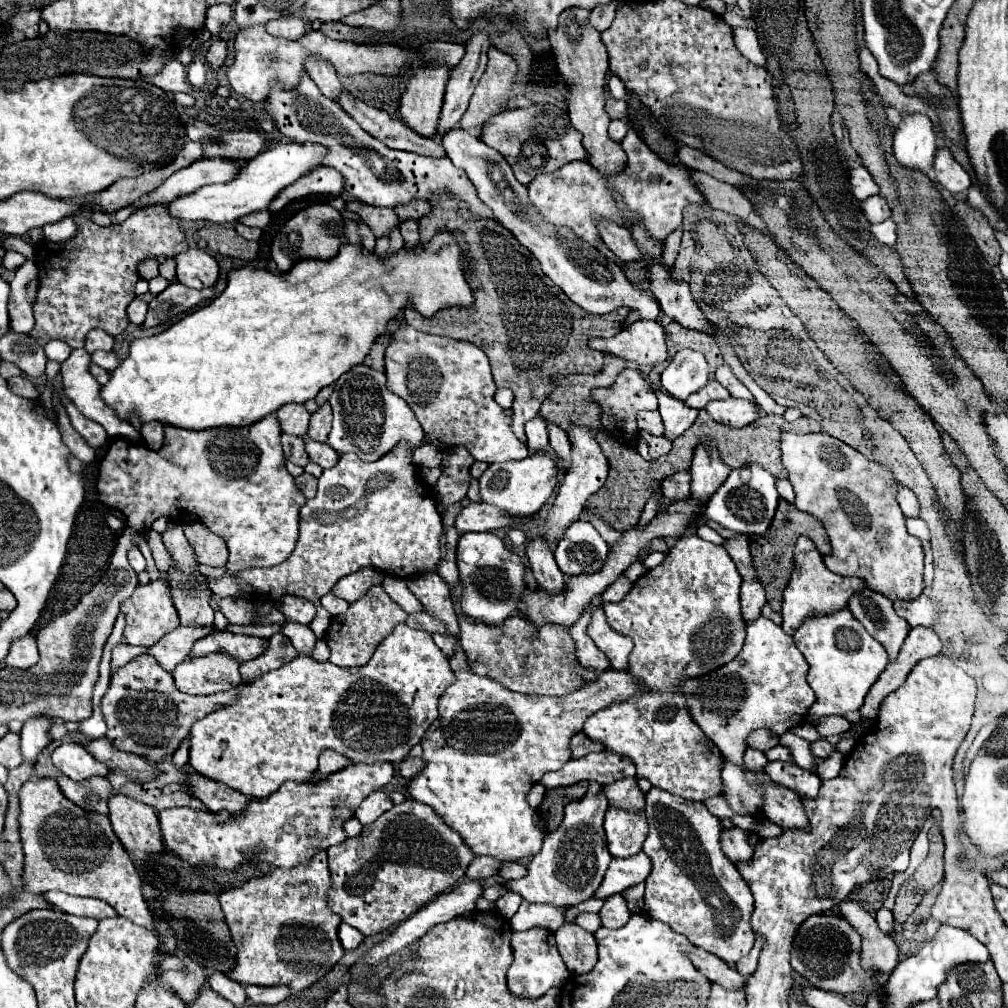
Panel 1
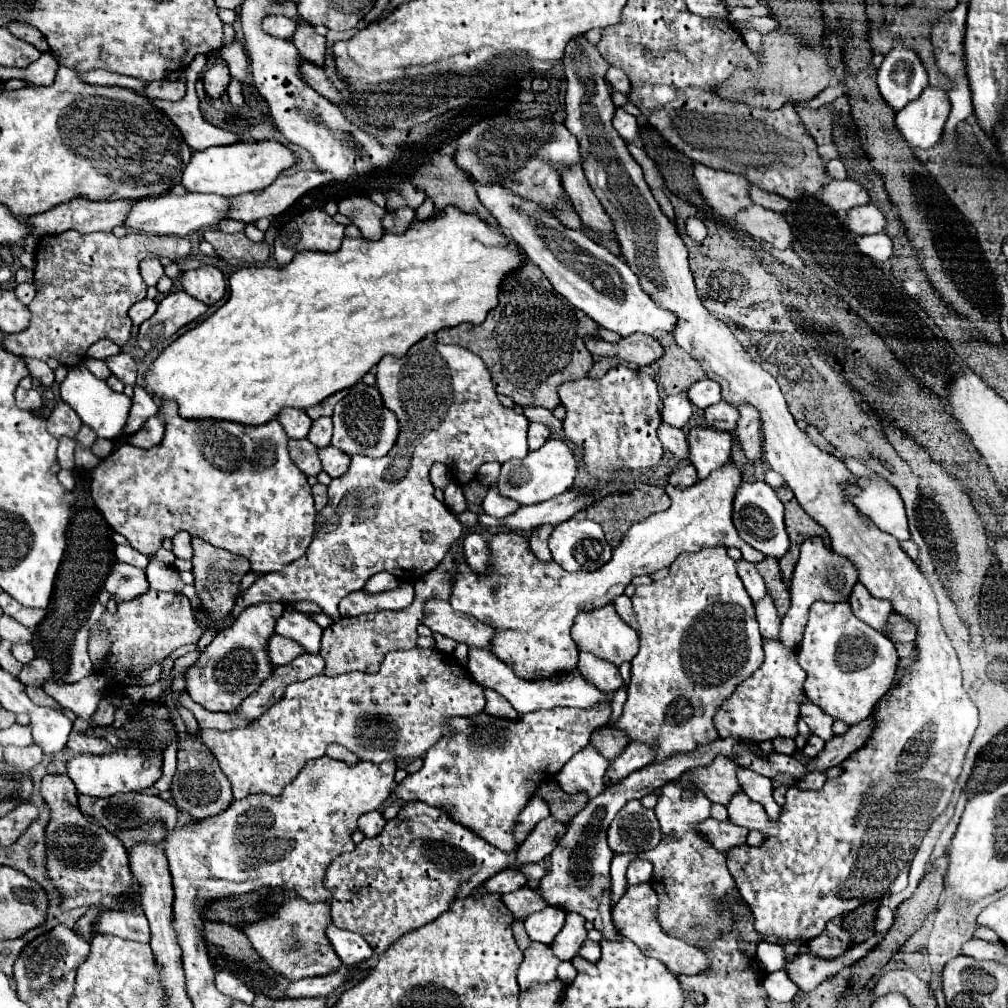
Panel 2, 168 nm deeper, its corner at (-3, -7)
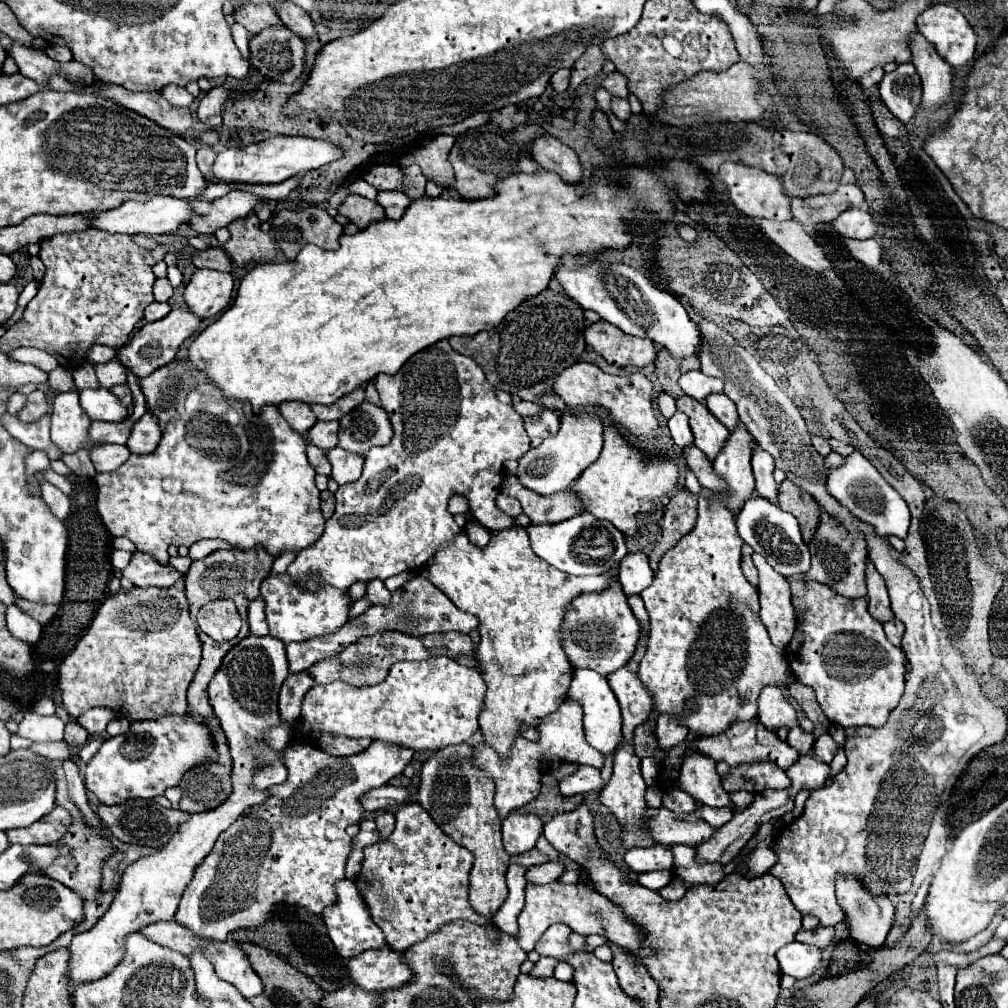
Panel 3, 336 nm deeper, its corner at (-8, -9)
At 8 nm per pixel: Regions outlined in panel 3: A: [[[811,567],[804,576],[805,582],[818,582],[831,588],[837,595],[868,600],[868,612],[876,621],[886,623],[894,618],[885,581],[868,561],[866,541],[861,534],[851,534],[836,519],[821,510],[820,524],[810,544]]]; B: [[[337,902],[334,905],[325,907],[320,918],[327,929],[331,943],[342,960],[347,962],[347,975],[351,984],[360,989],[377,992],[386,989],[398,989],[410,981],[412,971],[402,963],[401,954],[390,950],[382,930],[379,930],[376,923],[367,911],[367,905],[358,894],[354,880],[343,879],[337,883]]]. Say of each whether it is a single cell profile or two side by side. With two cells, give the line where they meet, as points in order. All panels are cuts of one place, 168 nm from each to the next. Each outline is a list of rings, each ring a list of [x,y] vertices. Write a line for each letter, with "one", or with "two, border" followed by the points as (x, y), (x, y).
A: two, border (868, 561), (864, 569), (865, 596)
B: two, border (385, 946), (364, 950), (356, 957), (349, 958), (346, 961)

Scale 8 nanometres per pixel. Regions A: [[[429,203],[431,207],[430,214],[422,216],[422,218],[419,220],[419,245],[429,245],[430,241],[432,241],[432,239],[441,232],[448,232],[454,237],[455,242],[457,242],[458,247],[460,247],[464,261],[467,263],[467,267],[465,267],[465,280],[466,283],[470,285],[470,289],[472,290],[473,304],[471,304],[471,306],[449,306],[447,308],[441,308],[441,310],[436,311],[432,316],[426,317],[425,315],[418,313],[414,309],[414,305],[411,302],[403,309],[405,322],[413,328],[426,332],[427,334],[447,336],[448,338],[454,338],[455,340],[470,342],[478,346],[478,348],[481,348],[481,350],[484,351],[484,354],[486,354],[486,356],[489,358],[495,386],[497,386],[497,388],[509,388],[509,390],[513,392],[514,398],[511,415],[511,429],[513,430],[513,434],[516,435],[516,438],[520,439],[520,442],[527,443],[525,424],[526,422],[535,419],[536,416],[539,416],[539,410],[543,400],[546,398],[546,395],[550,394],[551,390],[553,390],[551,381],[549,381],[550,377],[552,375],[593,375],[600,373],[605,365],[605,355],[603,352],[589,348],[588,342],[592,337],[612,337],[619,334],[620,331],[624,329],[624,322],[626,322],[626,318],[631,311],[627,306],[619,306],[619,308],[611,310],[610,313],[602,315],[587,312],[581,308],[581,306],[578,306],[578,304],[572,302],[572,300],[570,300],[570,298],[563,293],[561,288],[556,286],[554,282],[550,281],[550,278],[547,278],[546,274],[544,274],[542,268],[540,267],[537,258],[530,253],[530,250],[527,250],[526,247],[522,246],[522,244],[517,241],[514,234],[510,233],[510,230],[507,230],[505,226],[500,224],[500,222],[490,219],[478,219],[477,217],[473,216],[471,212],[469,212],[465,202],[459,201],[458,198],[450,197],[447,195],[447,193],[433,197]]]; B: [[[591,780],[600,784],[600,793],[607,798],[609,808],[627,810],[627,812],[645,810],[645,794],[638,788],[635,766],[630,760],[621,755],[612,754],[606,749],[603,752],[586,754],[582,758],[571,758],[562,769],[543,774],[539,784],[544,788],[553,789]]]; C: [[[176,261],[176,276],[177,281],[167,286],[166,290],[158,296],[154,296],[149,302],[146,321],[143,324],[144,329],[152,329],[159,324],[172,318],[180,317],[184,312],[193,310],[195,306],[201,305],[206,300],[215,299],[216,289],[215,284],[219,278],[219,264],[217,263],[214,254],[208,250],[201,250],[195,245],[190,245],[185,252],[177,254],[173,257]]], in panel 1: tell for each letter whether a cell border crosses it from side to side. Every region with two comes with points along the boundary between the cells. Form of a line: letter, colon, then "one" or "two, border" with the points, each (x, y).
A: one
B: two, border (635, 777), (623, 777), (601, 786)
C: two, border (176, 281), (197, 289), (210, 285), (213, 286)

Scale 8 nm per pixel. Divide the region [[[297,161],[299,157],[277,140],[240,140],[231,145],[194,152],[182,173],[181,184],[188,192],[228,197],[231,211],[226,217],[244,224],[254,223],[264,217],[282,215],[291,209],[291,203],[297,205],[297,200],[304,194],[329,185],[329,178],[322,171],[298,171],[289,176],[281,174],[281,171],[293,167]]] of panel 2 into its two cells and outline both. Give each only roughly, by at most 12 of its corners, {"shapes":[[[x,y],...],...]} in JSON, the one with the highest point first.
{"shapes":[[[279,141],[192,154],[188,192],[234,197],[269,187],[299,157]],[[322,171],[280,174],[269,187],[229,197],[227,218],[254,223],[289,211],[329,185]]]}

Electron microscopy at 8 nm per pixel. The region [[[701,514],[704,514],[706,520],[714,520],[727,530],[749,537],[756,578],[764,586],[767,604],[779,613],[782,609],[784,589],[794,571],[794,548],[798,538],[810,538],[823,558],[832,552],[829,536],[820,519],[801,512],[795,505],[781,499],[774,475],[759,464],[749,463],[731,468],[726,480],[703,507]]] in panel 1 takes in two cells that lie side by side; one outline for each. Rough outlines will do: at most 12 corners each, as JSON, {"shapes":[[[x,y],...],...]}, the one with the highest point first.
{"shapes":[[[762,465],[731,468],[703,507],[737,534],[768,531],[780,499]],[[779,500],[768,531],[748,536],[756,578],[779,613],[794,548],[810,538],[823,558],[820,519]]]}

